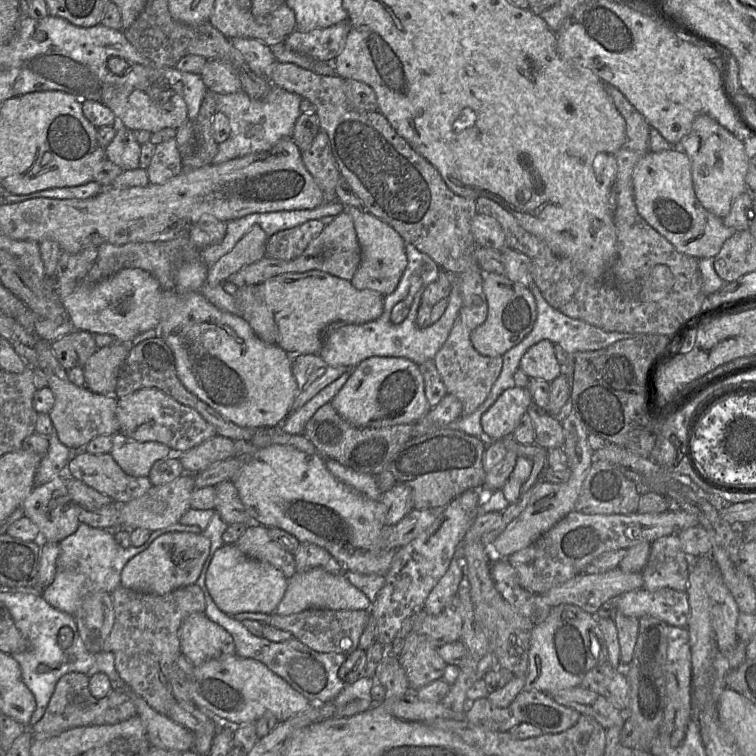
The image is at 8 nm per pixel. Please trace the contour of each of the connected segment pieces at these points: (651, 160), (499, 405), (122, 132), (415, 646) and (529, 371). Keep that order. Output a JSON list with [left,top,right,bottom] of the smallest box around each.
[[633,147,737,259],[481,386,531,440],[105,124,141,170],[398,633,447,692],[519,340,563,383]]

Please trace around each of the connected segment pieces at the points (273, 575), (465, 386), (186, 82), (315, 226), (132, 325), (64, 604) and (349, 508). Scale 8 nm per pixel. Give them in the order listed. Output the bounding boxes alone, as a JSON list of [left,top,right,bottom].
[[206,544,289,614],[434,268,503,417],[162,67,208,122],[266,220,324,260],[62,268,163,342],[41,571,87,615],[232,442,396,576]]

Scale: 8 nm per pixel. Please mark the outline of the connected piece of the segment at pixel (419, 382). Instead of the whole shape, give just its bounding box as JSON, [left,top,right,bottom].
[331,357,431,428]

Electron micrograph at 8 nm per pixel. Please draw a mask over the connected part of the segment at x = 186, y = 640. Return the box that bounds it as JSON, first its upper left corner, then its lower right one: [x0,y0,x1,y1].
[179,612,236,665]

